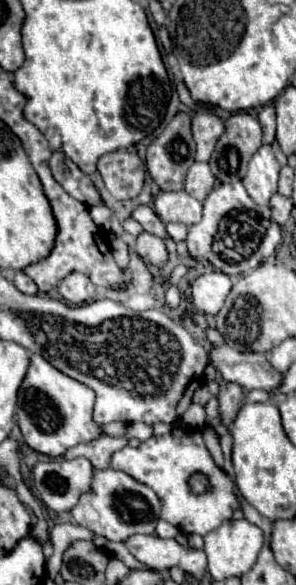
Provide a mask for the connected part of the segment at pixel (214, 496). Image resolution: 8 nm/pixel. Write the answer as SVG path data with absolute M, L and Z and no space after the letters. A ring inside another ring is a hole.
M180 426L164 436L152 436L136 448L126 446L114 454L110 468L126 472L134 480L150 486L162 502L162 520L170 522L184 534L204 536L224 520L230 520L234 510L240 508L238 496L234 494L234 482L222 468L216 466L202 440L202 432L196 428L192 432L188 426ZM196 472L210 478L210 490L202 496L196 496L188 484L188 478Z

